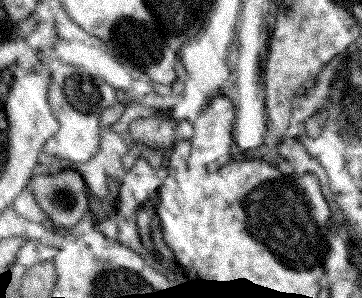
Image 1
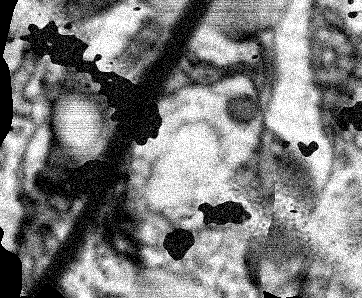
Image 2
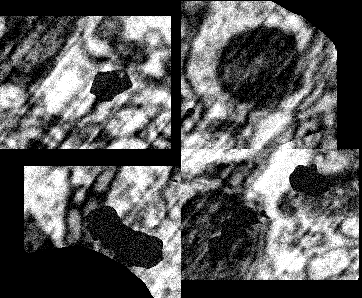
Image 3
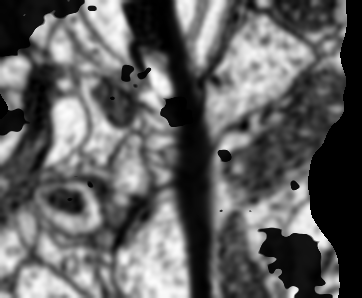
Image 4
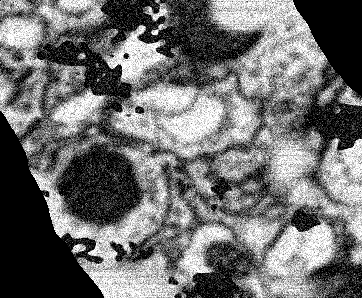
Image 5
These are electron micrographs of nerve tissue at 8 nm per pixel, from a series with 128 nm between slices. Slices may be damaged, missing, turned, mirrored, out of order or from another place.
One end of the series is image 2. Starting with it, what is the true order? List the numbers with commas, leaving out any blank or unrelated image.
2, 5, 3, 1, 4

